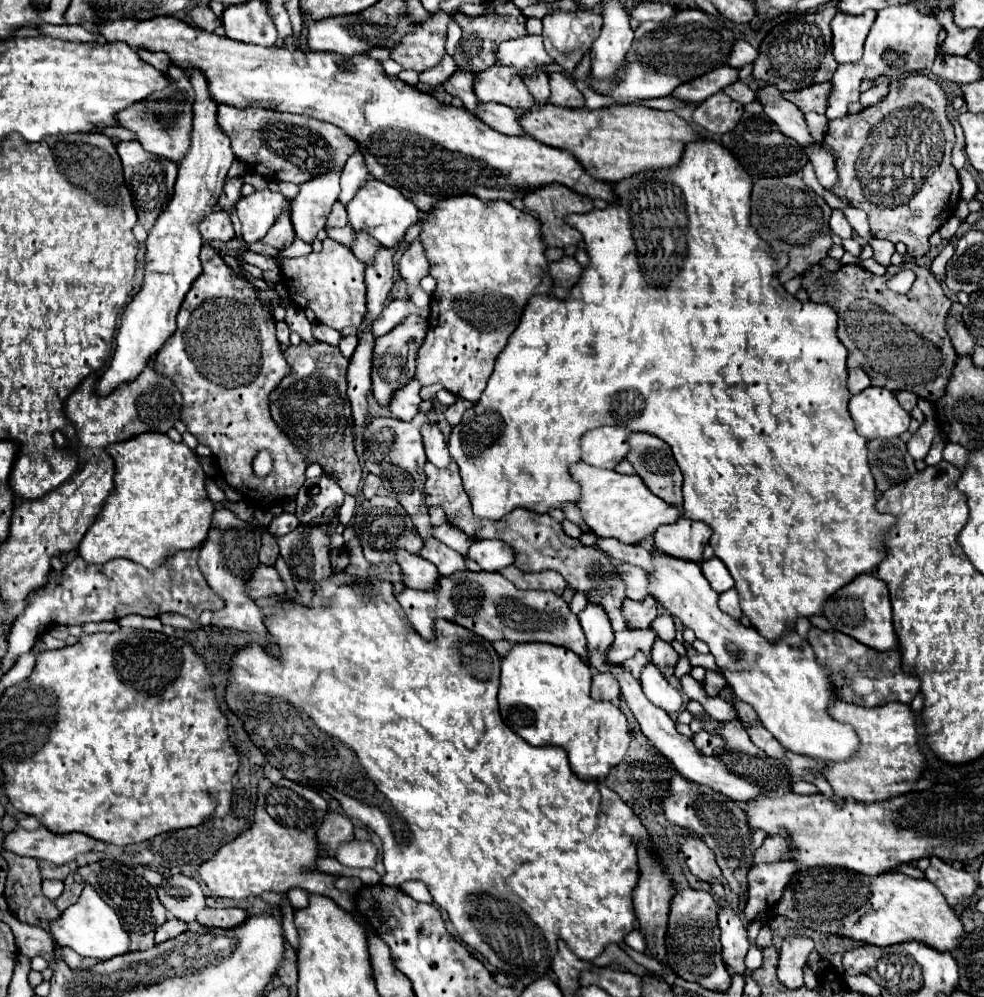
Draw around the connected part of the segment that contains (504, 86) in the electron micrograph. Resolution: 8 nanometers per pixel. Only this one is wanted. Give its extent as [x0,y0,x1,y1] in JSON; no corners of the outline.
[474,64,534,112]

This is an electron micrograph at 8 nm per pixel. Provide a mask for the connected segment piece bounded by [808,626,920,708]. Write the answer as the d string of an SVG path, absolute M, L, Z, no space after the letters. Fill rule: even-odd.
M814 626L808 632L808 642L814 648L816 660L830 668L830 680L834 682L834 694L838 700L862 704L868 708L882 706L888 702L910 704L920 690L920 680L902 672L900 650L876 652L870 646L864 646L842 632L834 632L834 630L824 632Z

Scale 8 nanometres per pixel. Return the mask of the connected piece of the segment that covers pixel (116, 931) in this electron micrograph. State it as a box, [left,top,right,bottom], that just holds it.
[50,886,128,960]

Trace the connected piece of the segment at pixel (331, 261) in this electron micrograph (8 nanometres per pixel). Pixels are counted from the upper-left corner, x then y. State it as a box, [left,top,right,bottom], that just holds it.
[274,238,366,330]

